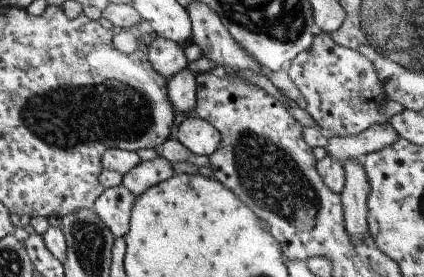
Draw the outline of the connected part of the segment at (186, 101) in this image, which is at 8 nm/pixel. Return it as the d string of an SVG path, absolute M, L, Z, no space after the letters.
M188 67L175 73L167 81L170 101L173 103L175 115L194 109L197 102L196 74Z

